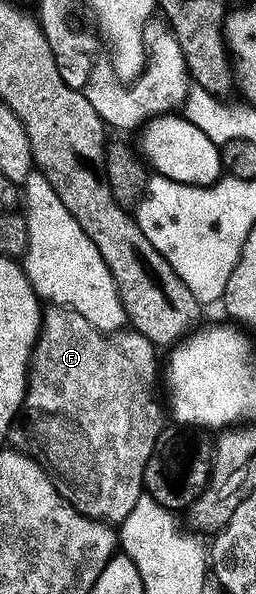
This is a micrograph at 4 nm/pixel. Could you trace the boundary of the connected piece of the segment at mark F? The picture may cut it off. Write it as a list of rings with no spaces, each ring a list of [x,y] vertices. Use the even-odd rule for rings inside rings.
[[[50,306],[42,313],[42,327],[38,330],[38,340],[34,344],[34,353],[30,355],[30,370],[26,374],[26,398],[24,401],[24,420],[26,416],[26,428],[30,431],[30,444],[34,447],[33,459],[37,460],[42,471],[49,476],[54,488],[69,504],[81,514],[93,520],[100,520],[111,526],[121,525],[123,520],[132,514],[136,502],[144,495],[142,483],[142,471],[148,462],[150,453],[155,451],[154,439],[162,432],[162,408],[154,397],[154,379],[160,376],[160,360],[156,346],[148,338],[133,330],[119,330],[109,336],[93,328],[80,314],[76,314],[70,308]]]

